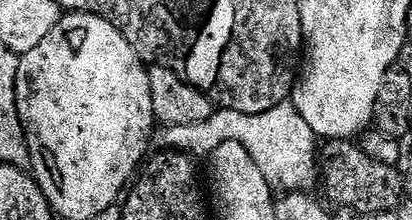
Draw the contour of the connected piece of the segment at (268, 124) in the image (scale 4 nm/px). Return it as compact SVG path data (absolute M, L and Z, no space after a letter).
M291 102L280 103L270 110L256 115L244 115L233 109L216 109L212 115L199 123L182 127L160 127L154 132L154 143L160 151L183 152L192 157L215 154L217 148L227 144L226 132L235 131L235 139L246 147L258 147L267 153L275 177L285 185L285 190L299 188L300 173L314 153L315 131L312 130Z

